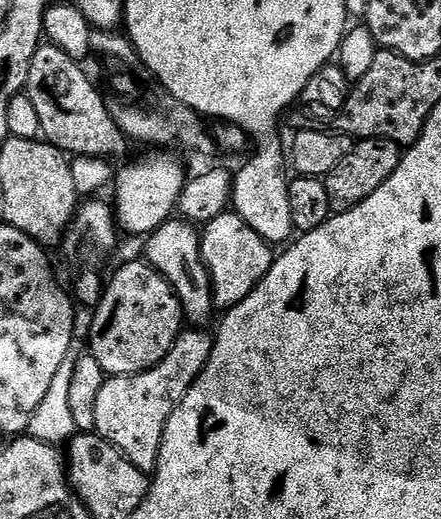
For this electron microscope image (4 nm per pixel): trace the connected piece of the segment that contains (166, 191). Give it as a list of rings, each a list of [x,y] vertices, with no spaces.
[[[149,151],[145,161],[137,161],[134,165],[125,165],[115,173],[115,184],[112,186],[111,198],[115,206],[118,226],[135,236],[144,238],[154,233],[164,221],[174,216],[181,192],[187,180],[187,173],[172,157],[169,151]]]

